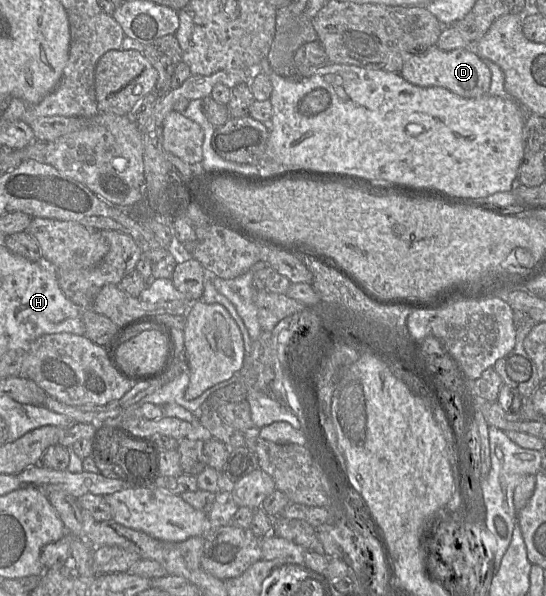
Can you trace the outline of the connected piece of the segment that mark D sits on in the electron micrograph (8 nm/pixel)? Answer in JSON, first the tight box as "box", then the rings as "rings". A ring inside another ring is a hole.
{"box":[400,45,491,99],"rings":[[[436,45],[411,55],[404,62],[400,75],[419,87],[442,87],[463,98],[473,99],[489,95],[491,71],[472,47],[440,50]]]}

